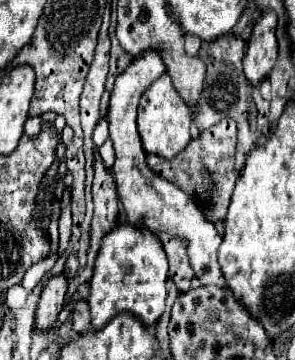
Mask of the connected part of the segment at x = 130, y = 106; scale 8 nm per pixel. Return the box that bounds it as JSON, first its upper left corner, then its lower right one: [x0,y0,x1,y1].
[109,49,225,287]

